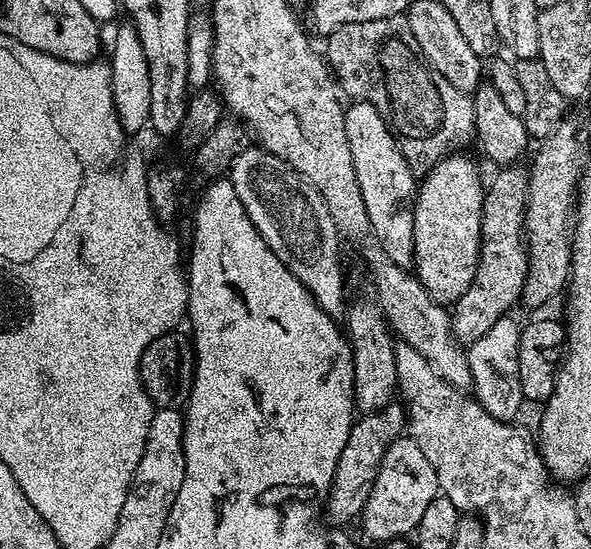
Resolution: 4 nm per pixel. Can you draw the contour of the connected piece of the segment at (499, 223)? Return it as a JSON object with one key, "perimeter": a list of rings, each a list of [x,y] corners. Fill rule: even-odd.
{"perimeter":[[[522,165],[504,167],[493,172],[494,180],[487,182],[482,197],[480,217],[480,253],[476,265],[476,277],[468,285],[464,297],[452,304],[450,327],[455,342],[469,345],[480,341],[496,321],[511,314],[510,306],[522,298],[530,257],[524,242],[524,213],[530,176]]]}

